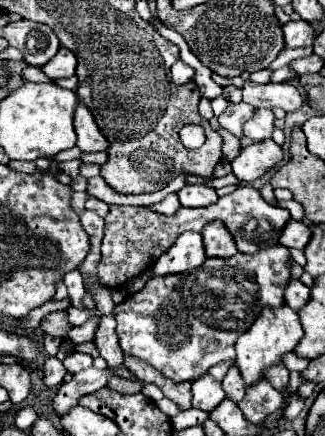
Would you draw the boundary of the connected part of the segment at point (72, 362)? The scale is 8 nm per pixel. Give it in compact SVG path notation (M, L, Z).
M74 352L74 354L66 356L62 364L64 364L64 368L66 368L68 374L76 374L78 370L84 370L84 368L90 368L90 366L92 366L92 356Z

